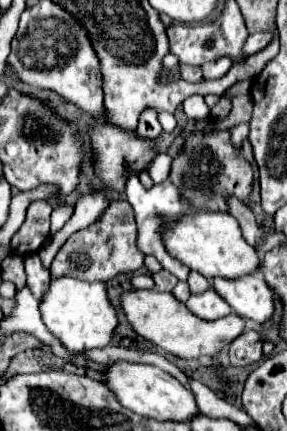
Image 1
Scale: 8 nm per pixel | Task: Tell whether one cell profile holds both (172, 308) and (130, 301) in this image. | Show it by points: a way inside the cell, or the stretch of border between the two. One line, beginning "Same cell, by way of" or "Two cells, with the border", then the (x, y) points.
Same cell, by way of (165, 305)

